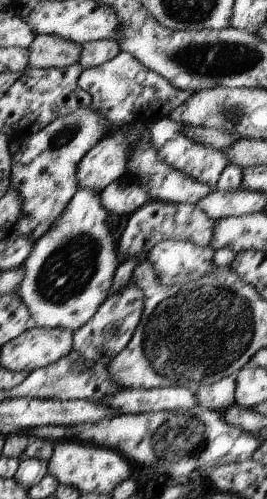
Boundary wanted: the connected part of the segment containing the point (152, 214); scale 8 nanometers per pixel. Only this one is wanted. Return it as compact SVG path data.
M156 200L149 201L127 216L126 227L120 239L116 242L116 249L121 258L126 255L148 252L156 243L166 240L188 241L196 246L207 246L213 237L216 220L208 218L196 204L167 203Z

